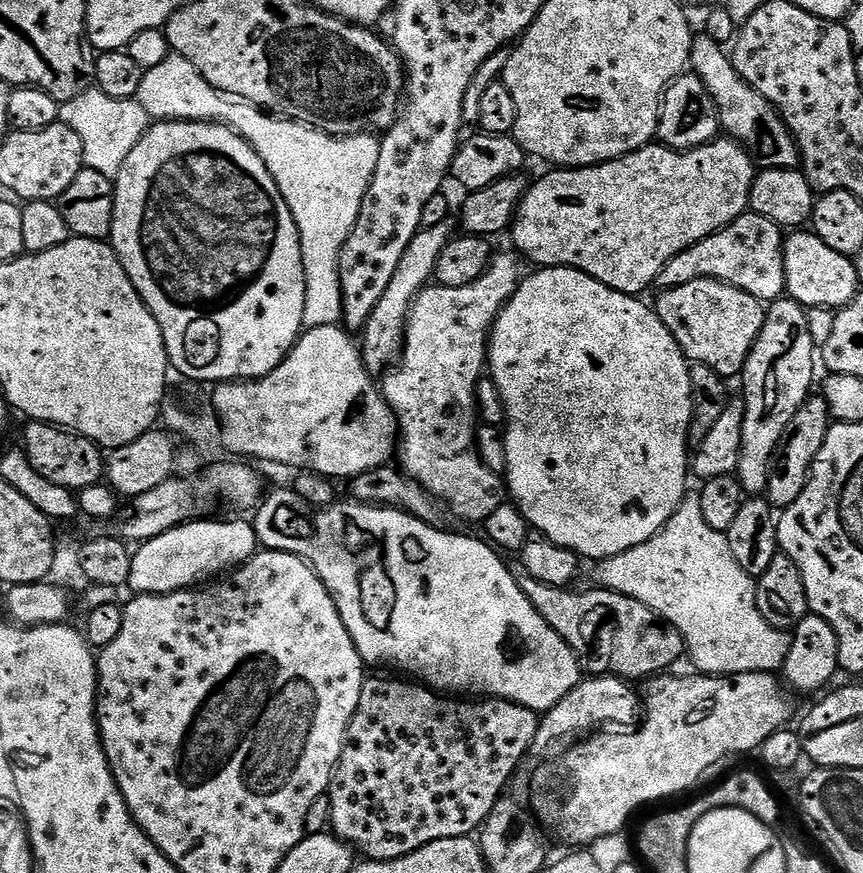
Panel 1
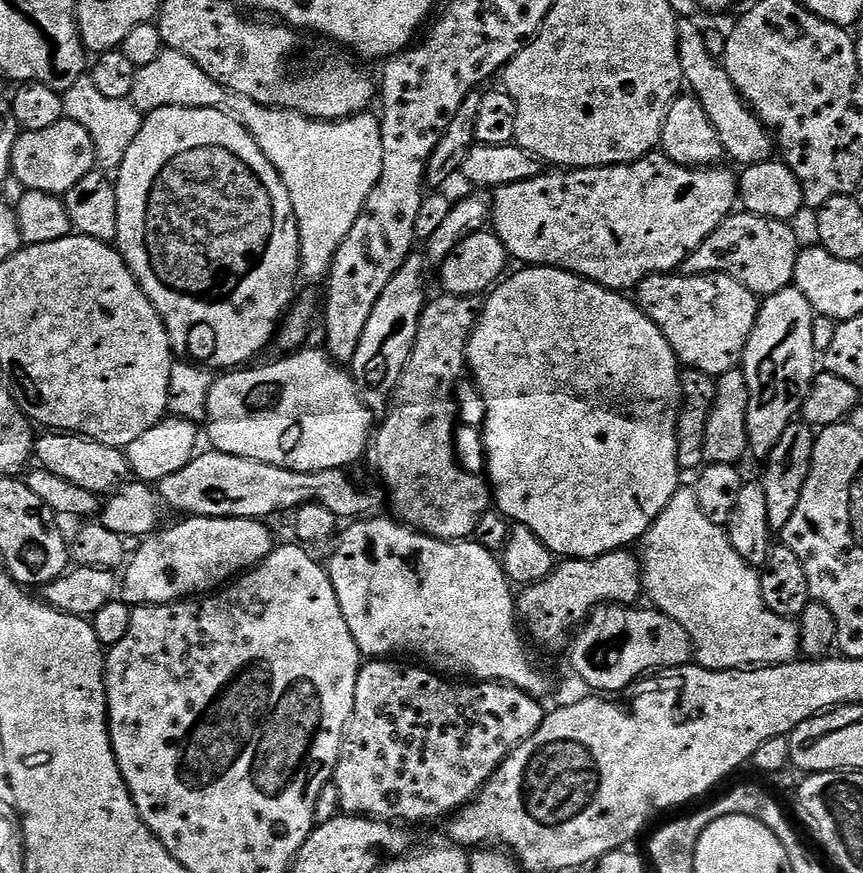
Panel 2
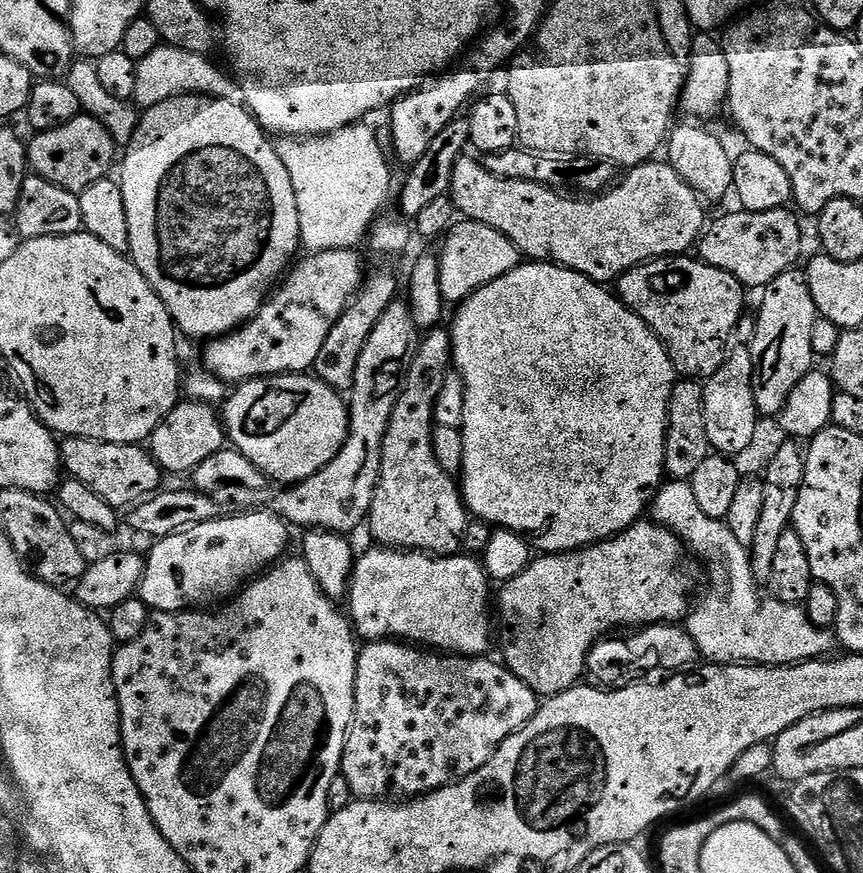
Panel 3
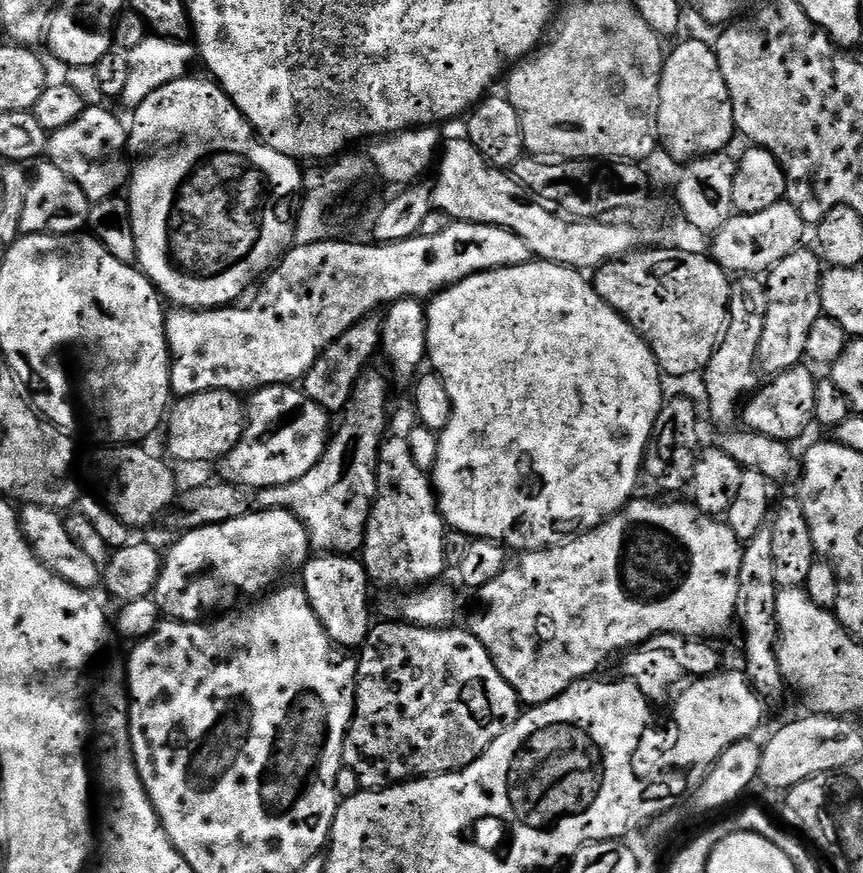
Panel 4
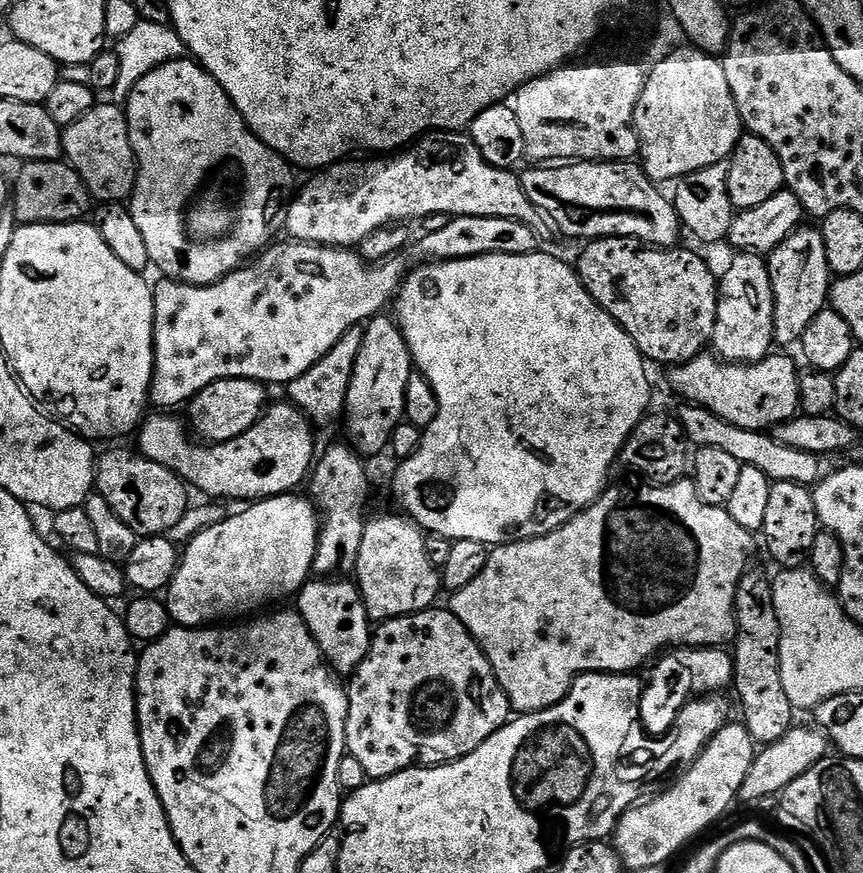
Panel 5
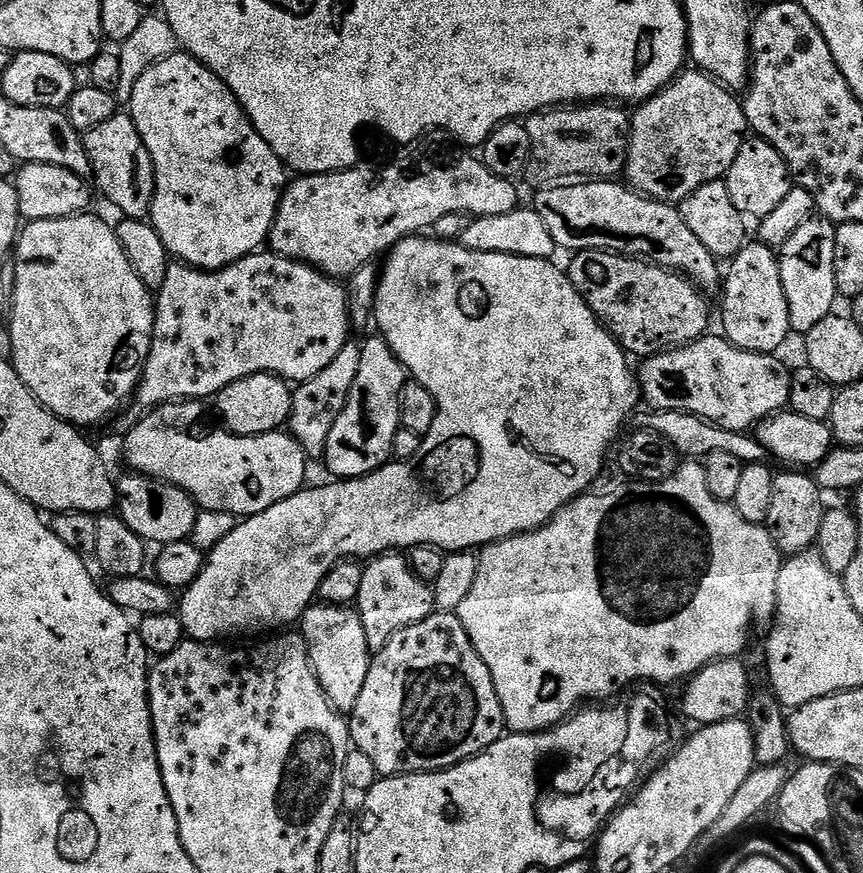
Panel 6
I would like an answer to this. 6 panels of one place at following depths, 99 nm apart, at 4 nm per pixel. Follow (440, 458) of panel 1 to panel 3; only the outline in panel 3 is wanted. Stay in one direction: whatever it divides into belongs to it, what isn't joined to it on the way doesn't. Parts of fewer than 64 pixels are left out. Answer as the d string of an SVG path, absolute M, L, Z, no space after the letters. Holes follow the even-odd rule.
M437 326L425 331L413 351L404 377L404 389L400 391L382 442L380 477L366 521L366 528L372 531L377 545L427 552L435 557L455 556L461 551L460 539L470 523L470 513L464 506L461 485L452 481L455 480L453 473L438 466L432 453L438 386L442 386L444 373L449 371L451 364L449 329Z

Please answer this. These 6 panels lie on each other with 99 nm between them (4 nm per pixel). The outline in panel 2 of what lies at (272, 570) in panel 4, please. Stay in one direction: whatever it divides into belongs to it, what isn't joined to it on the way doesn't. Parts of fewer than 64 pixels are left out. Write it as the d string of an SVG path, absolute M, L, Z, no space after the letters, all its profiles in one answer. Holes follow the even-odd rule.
M193 516L181 521L181 524L176 524L173 528L165 527L147 537L141 543L144 545L133 556L131 553L122 572L122 599L125 604L175 604L177 600L200 598L205 594L215 593L233 578L261 564L274 547L272 532L264 520L211 520L208 516Z

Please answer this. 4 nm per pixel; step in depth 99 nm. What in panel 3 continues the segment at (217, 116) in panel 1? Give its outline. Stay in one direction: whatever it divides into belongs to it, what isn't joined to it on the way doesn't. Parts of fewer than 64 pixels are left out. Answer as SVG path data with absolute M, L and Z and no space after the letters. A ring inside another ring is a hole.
M161 46L138 61L132 100L140 110L153 108L174 96L213 96L215 100L229 100L239 104L242 100L239 83L225 72L208 56L199 56L181 48ZM361 122L358 124L351 124L350 126L346 126L342 130L334 130L333 132L331 132L330 134L326 134L325 136L310 136L307 138L280 138L275 141L276 153L278 154L278 158L282 158L282 166L286 166L286 170L290 174L290 182L294 182L294 194L296 195L296 201L298 202L298 214L300 215L300 243L301 245L303 245L305 249L308 248L307 251L309 253L325 252L326 250L338 250L339 248L355 249L357 247L356 243L358 243L359 240L361 243L361 241L365 239L366 233L368 229L371 227L373 220L377 219L378 213L381 211L381 209L379 210L379 208L382 207L383 204L386 203L388 200L388 191L390 191L392 188L392 172L390 169L388 169L389 157L386 155L386 152L386 157L384 157L384 152L382 149L380 149L380 144L378 141L376 141L375 134L372 133L366 125L367 123Z

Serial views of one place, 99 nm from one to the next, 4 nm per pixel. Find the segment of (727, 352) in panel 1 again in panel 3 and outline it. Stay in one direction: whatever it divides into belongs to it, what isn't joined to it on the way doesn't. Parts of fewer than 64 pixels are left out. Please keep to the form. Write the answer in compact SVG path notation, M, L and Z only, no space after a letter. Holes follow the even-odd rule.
M681 254L678 256L661 256L658 260L648 260L629 272L623 272L618 281L620 301L646 326L657 338L664 343L670 362L676 367L677 373L684 378L707 378L722 367L729 351L736 327L740 324L741 316L745 315L744 285L734 278L734 274L726 274L726 270L718 270L705 264L699 258Z

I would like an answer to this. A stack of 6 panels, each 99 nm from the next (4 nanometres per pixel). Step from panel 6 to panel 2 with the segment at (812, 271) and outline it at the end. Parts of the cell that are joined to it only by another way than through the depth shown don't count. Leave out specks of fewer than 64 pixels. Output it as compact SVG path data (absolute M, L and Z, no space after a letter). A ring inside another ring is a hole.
M795 286L778 290L773 296L763 297L760 313L756 315L754 330L744 351L742 371L748 387L748 446L753 457L766 458L778 438L782 438L782 430L786 430L786 426L793 424L801 415L804 399L808 397L812 381L818 375L818 353L814 350L814 313L810 302L806 302L806 294L799 292Z

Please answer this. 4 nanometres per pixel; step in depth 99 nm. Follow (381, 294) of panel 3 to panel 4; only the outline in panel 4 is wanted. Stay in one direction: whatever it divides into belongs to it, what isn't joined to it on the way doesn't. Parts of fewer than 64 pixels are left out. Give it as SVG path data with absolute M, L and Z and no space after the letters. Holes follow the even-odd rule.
M371 314L362 317L354 326L347 328L326 350L322 352L310 366L310 370L302 377L302 390L318 406L322 406L329 414L343 413L344 407L350 402L354 386L358 378L363 376L369 367L368 359L377 355L382 344L382 320L379 315ZM368 364L368 365L367 365ZM336 412L336 413L335 413Z

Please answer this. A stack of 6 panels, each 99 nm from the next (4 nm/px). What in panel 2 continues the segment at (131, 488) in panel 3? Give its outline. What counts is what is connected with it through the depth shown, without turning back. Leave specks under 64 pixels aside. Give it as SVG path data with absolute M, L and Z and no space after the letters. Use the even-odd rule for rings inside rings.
M48 430L45 436L35 441L34 456L39 467L50 474L58 474L58 478L66 478L66 482L74 482L97 494L111 494L123 484L129 483L130 469L125 449L100 444L88 436L78 436L75 432Z

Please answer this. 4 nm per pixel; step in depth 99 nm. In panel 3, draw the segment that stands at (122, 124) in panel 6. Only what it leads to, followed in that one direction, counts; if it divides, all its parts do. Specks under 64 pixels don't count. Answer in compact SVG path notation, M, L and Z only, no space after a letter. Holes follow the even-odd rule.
M75 116L66 126L37 132L27 141L28 167L33 173L54 186L62 186L74 193L86 191L94 182L105 179L118 160L118 145L110 138L110 132L93 116Z

